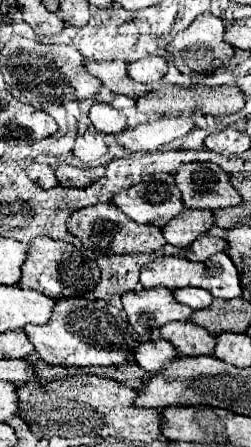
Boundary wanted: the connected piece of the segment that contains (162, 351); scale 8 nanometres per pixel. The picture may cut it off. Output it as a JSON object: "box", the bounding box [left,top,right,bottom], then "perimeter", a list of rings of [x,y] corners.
{"box":[136,336,176,374],"perimeter":[[[158,336],[136,346],[136,364],[152,374],[164,370],[164,366],[168,366],[176,356],[176,348]]]}

